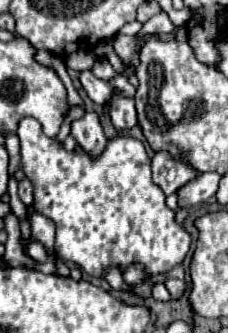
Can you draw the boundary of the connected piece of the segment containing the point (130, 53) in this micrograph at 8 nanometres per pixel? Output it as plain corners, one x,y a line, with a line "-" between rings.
118,35
114,39
114,51
126,65
138,65
138,53
136,53
136,37

